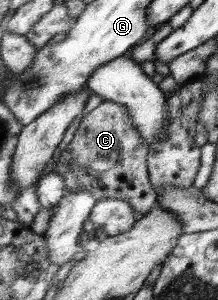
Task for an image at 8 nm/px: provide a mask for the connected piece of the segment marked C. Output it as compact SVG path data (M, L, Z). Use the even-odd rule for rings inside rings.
M106 100L82 118L74 139L60 152L51 172L64 177L67 190L86 189L96 200L118 198L128 202L136 212L146 214L158 208L159 197L149 181L149 148L128 118L128 110Z

